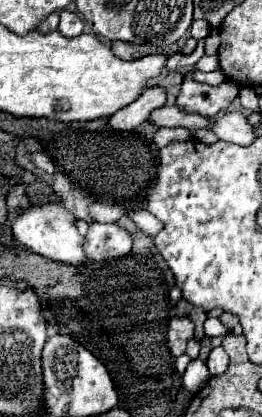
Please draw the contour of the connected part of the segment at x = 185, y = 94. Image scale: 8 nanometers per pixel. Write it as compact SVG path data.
M186 76L176 98L176 106L202 116L218 116L232 104L232 100L238 96L238 90L240 88L230 80L224 80L220 86L208 86L198 84L190 76Z

